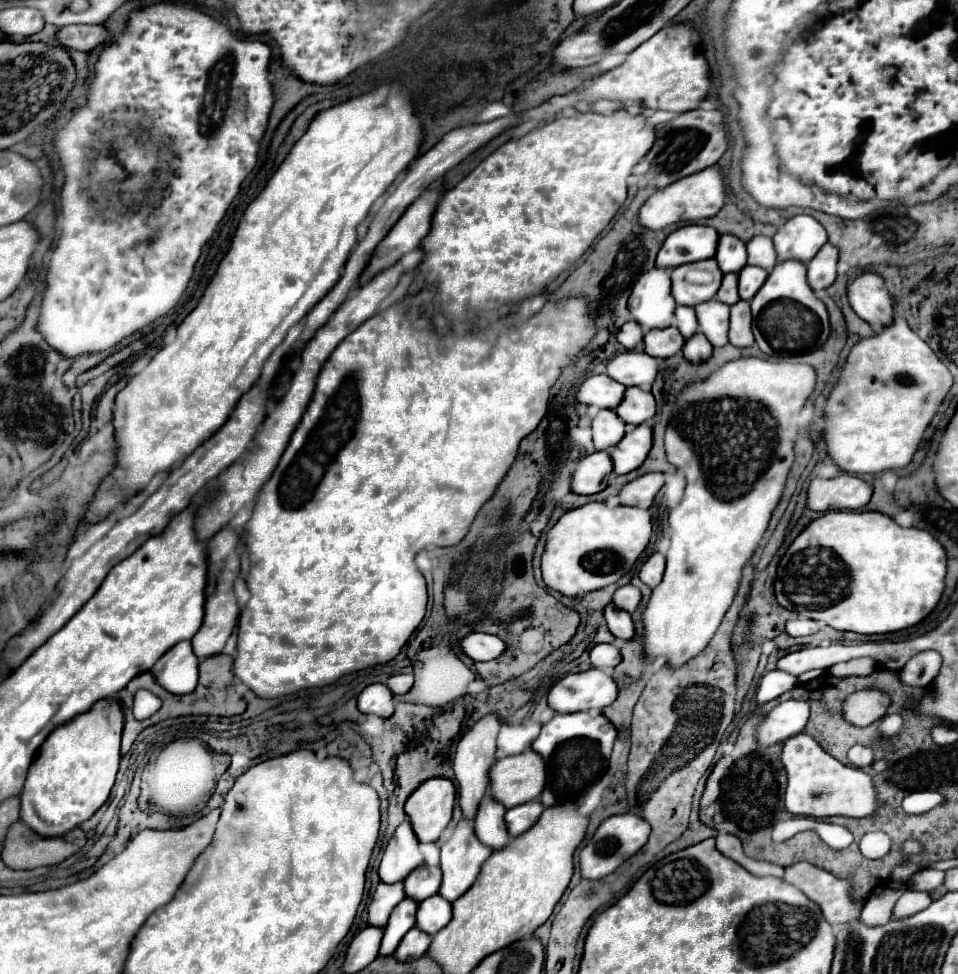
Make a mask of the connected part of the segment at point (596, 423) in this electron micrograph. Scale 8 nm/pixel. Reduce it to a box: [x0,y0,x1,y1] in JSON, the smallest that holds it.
[592,410,626,450]

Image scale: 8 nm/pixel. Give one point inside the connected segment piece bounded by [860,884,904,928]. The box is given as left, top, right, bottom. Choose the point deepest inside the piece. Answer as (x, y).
(877, 912)

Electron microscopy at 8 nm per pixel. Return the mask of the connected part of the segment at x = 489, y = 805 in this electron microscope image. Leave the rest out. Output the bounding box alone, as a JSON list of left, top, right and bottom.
[474,794,510,850]

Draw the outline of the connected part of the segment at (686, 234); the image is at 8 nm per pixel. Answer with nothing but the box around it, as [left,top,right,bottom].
[656,226,718,268]

